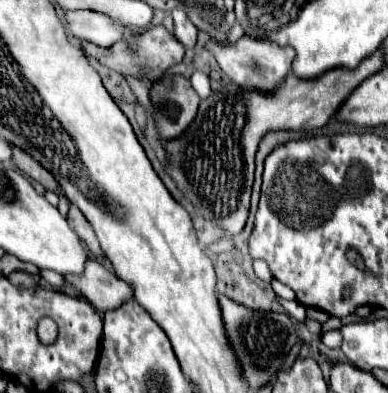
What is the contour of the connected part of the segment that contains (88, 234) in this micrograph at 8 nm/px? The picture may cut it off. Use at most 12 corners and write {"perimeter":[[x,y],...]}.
{"perimeter":[[74,204],[68,224],[96,258],[104,258],[96,234]]}

